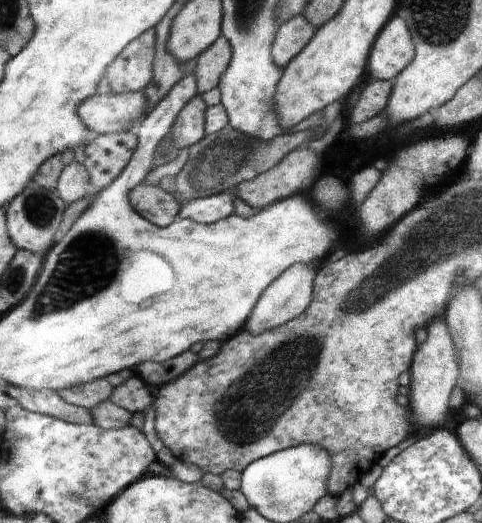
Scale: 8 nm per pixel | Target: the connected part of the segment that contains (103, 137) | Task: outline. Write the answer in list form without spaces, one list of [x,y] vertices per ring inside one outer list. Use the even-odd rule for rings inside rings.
[[[126,132],[100,134],[85,145],[84,166],[90,181],[98,189],[108,188],[113,180],[124,171],[140,143],[137,134]]]

